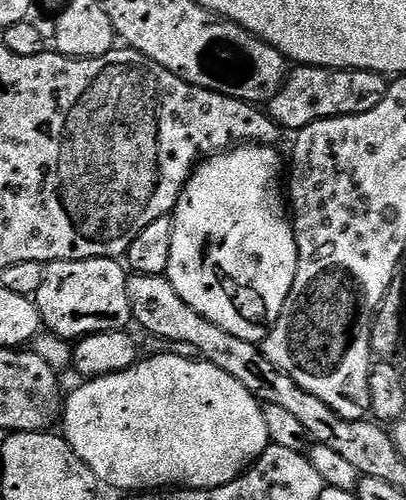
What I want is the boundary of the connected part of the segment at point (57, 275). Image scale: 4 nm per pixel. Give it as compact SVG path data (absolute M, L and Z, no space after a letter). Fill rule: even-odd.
M118 259L55 260L45 267L45 282L33 297L43 328L68 342L102 332L122 332L132 323L127 278L129 272Z

